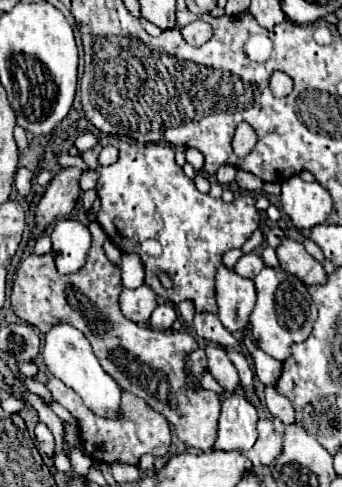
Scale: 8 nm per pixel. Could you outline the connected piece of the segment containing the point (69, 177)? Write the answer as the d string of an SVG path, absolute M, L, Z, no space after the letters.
M63 167L55 175L55 179L49 183L49 187L37 207L37 215L35 215L37 225L41 229L45 229L55 219L61 219L73 211L75 201L81 193L79 177L81 177L79 167Z

